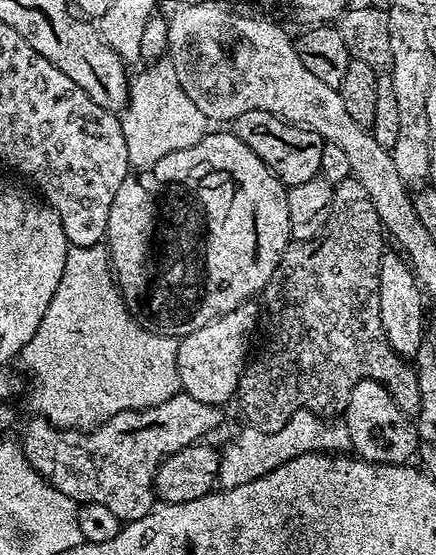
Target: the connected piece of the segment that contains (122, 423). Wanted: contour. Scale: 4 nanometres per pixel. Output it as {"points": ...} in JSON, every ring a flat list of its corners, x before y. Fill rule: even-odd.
{"points":[[179,393,153,407,111,415,99,427,91,429,61,429,43,417,32,417,24,427,22,446,30,465,58,493,70,497,78,505,106,505,106,509,110,509,110,513,114,513,114,517,118,517,121,524,133,523,146,517,146,513,157,502,154,484,156,470,160,468,161,461,178,453,178,449,207,437,226,418,225,412,220,411,223,410,215,403,198,401,194,397]]}

